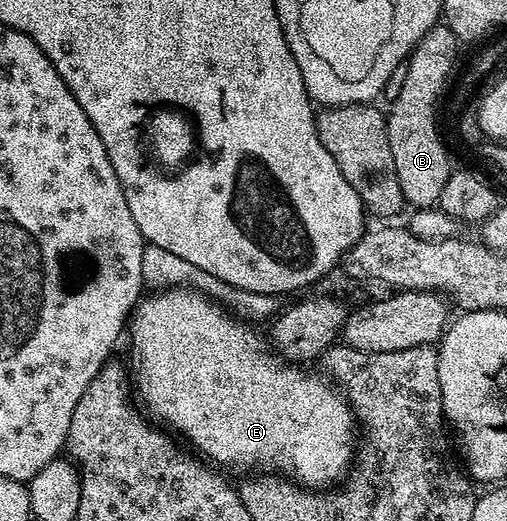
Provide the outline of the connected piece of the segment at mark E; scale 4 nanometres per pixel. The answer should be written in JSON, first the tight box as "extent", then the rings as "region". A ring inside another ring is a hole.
{"extent":[126,287,358,491],"region":[[[191,287],[165,289],[152,296],[156,297],[145,296],[133,309],[130,320],[126,325],[126,337],[128,335],[129,339],[132,340],[132,365],[130,364],[130,369],[134,374],[134,393],[142,406],[143,412],[153,422],[159,423],[169,430],[177,429],[193,445],[191,448],[201,458],[207,459],[216,467],[225,465],[228,469],[256,469],[252,471],[263,471],[268,475],[283,475],[295,484],[313,491],[327,490],[329,487],[345,480],[346,474],[354,461],[354,450],[358,445],[358,422],[351,405],[348,404],[348,398],[340,392],[339,388],[327,376],[321,375],[319,372],[317,372],[318,374],[311,373],[308,370],[311,368],[301,367],[299,364],[289,363],[287,360],[281,359],[270,348],[269,342],[265,338],[264,342],[252,330],[255,328],[249,322],[241,321],[239,317],[233,317],[220,302],[196,292]]]}

